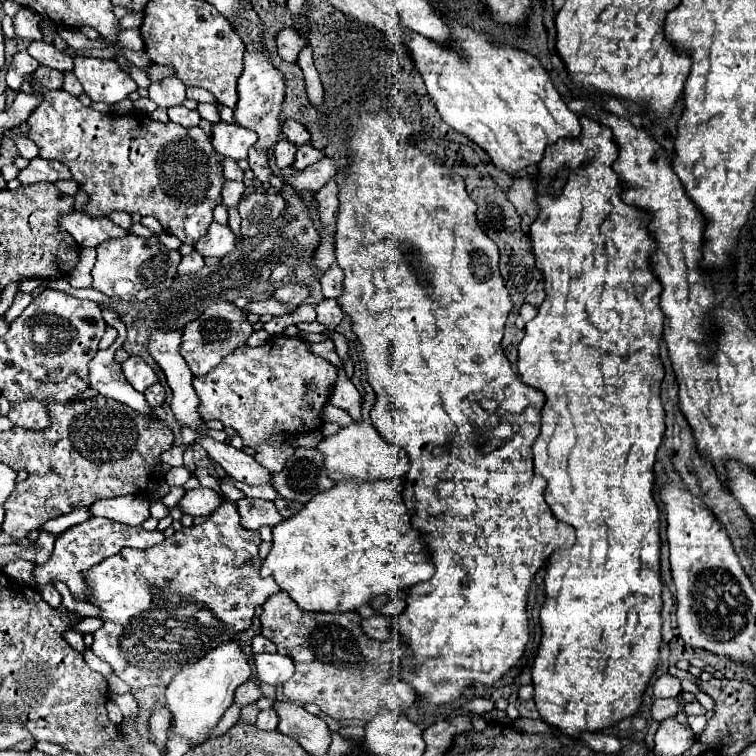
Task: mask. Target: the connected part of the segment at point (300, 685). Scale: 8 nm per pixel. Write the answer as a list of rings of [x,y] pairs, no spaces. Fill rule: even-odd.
[[[283,592],[271,596],[263,604],[263,614],[261,614],[263,636],[269,638],[277,646],[279,654],[293,658],[295,662],[293,678],[283,684],[283,694],[291,702],[317,704],[321,712],[329,714],[335,720],[359,718],[365,722],[369,722],[379,708],[407,712],[417,702],[417,692],[397,674],[401,658],[403,658],[403,644],[379,642],[379,640],[369,638],[359,628],[361,620],[363,618],[357,612],[355,614],[303,614]]]

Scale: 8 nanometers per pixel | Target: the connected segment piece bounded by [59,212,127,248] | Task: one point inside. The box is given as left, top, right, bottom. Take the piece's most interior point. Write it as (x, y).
(89, 232)

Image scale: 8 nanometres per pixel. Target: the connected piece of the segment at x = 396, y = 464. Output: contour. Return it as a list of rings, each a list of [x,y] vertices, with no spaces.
[[[353,422],[341,428],[335,436],[325,438],[317,446],[325,454],[325,468],[331,480],[355,480],[355,482],[375,482],[375,480],[405,480],[409,472],[409,456],[397,446],[391,446],[369,422]]]

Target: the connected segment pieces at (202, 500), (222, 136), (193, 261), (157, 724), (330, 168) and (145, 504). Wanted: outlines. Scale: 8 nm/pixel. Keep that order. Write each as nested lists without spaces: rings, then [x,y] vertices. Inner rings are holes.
[[[195,488],[195,490],[189,490],[185,492],[185,496],[181,498],[179,502],[179,508],[185,512],[185,514],[191,514],[191,516],[209,516],[213,514],[219,506],[223,504],[223,498],[219,496],[219,492],[211,490],[211,488]]]
[[[217,122],[211,126],[211,142],[213,148],[233,160],[247,158],[247,150],[255,144],[255,134],[251,130],[243,130],[241,126],[227,124],[227,122]]]
[[[197,250],[189,256],[183,256],[179,266],[177,266],[177,276],[185,276],[185,274],[195,274],[203,268],[203,256],[197,254]]]
[[[165,707],[156,710],[150,720],[150,730],[155,738],[155,744],[164,752],[167,752],[167,730],[171,724],[171,715]]]
[[[323,158],[315,164],[311,164],[303,172],[293,172],[291,176],[285,178],[285,184],[291,184],[297,192],[307,190],[307,192],[319,192],[333,176],[337,174],[337,162],[333,158]]]
[[[127,494],[119,498],[99,500],[89,506],[89,514],[109,518],[109,520],[115,520],[127,526],[139,526],[151,516],[149,500],[141,494]]]

